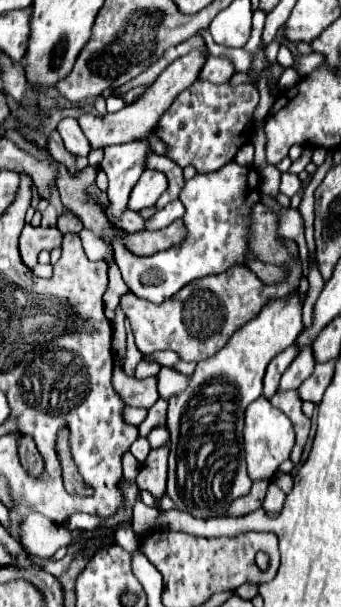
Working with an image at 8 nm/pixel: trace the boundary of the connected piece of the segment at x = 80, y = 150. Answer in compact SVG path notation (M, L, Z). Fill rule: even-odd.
M74 118L60 120L58 132L60 132L60 136L64 140L64 146L66 146L66 150L70 154L74 154L74 156L88 156L90 144L88 144L86 136L82 134L82 130L80 130L80 126L78 126L78 122Z

